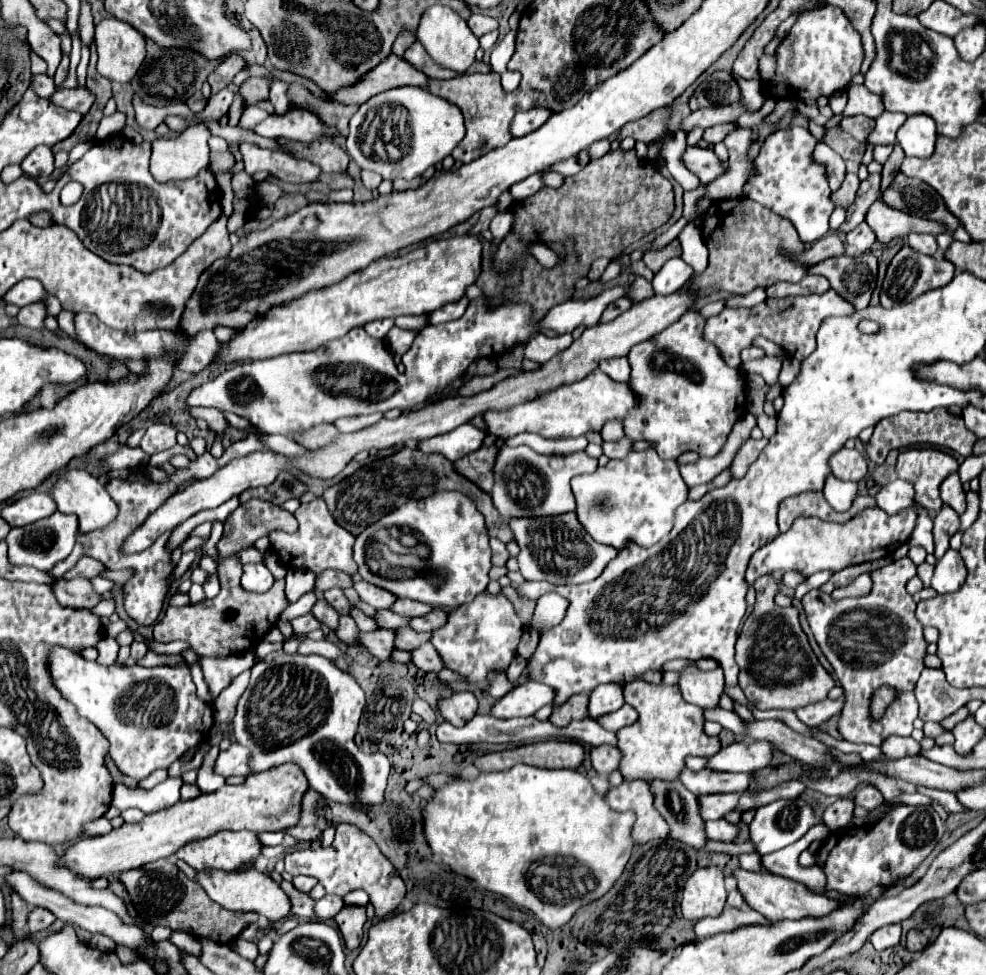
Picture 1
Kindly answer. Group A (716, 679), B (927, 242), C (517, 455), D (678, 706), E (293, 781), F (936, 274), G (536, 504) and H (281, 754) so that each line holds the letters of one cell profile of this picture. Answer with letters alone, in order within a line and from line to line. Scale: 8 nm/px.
A
B
C G
D
E
F
H

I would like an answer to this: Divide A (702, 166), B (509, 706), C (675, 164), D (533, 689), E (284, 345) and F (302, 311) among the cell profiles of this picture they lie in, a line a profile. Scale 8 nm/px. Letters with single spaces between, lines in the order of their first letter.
A
B D
C
E F

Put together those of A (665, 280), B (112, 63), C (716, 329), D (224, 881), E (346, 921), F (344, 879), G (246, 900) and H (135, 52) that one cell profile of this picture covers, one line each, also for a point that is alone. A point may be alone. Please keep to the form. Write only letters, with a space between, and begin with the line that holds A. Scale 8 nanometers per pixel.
A
B H
C
D G
E
F

